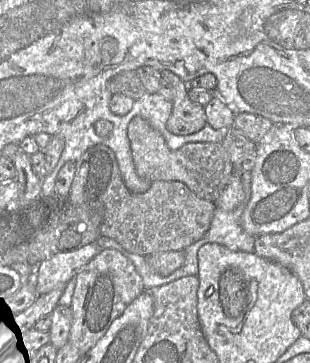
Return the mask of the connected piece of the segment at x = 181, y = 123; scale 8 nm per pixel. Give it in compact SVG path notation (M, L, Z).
M159 71L161 78L166 79L174 91L172 114L166 122L168 131L177 136L185 136L203 129L208 124L205 110L190 100L188 84L171 71Z

